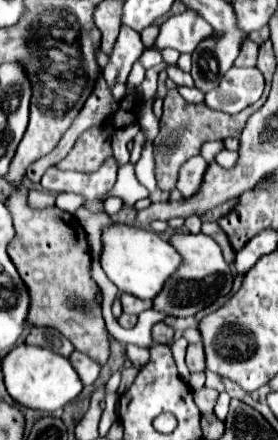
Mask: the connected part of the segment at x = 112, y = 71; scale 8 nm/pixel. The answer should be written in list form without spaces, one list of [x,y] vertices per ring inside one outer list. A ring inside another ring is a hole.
[[[122,25],[120,35],[118,35],[116,45],[114,45],[114,51],[110,55],[110,63],[102,71],[110,89],[116,83],[126,83],[128,73],[130,73],[132,65],[138,61],[138,57],[142,55],[142,51],[144,51],[144,43],[140,39],[140,33]]]

